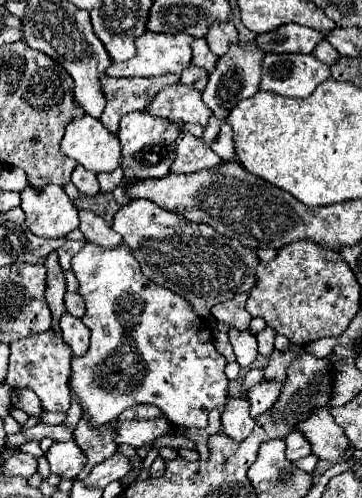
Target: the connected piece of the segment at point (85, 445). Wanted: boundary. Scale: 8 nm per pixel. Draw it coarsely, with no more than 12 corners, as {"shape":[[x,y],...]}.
{"shape":[[85,418],[75,428],[75,442],[87,464],[85,480],[95,464],[117,452],[113,424],[91,428]]}

